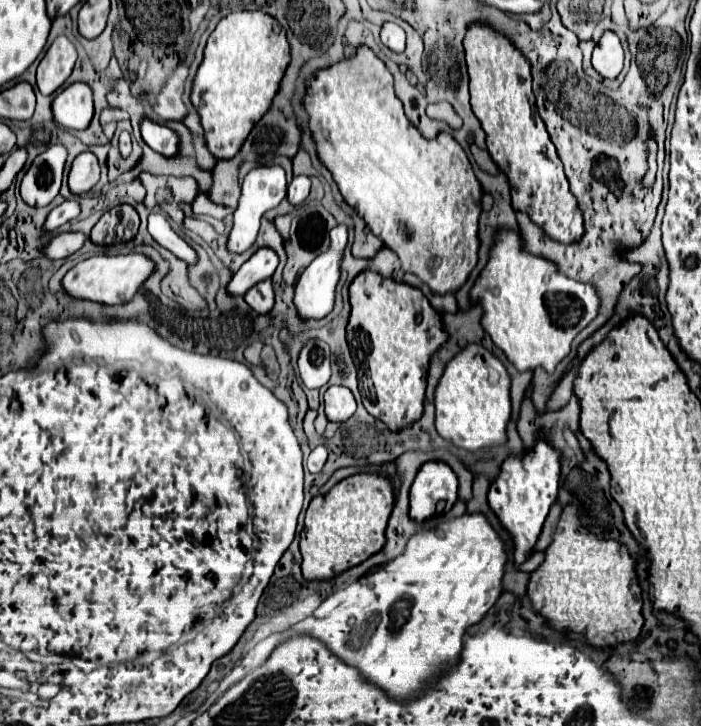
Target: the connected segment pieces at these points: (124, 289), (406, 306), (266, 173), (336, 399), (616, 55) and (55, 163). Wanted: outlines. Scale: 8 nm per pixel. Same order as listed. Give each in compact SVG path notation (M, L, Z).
M127 253L127 255L97 255L77 263L63 279L63 287L69 295L79 299L91 299L107 305L127 303L139 293L145 281L155 273L155 261L145 253Z
M365 271L349 285L351 317L347 337L369 341L367 369L375 387L375 407L367 411L379 417L391 431L413 425L423 415L427 369L433 353L447 343L449 333L443 329L441 315L429 305L423 293L405 283L395 283L379 273Z
M261 165L251 169L241 185L241 197L239 197L239 205L233 213L233 229L229 235L229 251L233 253L241 253L245 249L249 249L257 237L259 231L259 221L261 215L267 213L269 209L277 207L281 203L281 199L287 195L287 181L285 181L285 171L279 165Z
M329 385L325 391L325 413L331 421L345 421L355 413L355 397L343 385Z
M605 31L593 49L593 67L607 79L615 79L623 67L623 47L613 31Z
M53 145L35 157L21 181L21 197L27 205L45 207L55 199L61 187L65 159L67 149L63 145Z

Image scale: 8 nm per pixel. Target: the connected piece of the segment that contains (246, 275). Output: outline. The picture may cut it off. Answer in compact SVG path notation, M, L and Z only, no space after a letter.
M269 247L257 249L251 255L251 259L247 259L241 265L241 269L233 275L227 291L231 295L243 295L243 293L247 293L247 289L251 289L253 285L257 285L259 281L269 279L275 273L277 265L279 265L279 257L277 257L277 253L273 249L269 249Z

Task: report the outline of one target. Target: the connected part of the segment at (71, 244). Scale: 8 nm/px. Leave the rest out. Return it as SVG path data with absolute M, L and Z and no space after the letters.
M59 233L49 239L47 245L43 245L43 255L49 259L65 259L77 249L81 249L85 235L83 233Z

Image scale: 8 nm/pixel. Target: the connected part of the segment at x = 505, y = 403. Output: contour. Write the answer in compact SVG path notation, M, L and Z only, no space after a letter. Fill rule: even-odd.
M467 345L457 353L443 377L439 379L435 391L435 427L437 433L451 441L455 447L467 449L471 453L499 447L507 443L507 423L511 417L511 397L509 397L509 375L503 363L493 357L481 345Z

